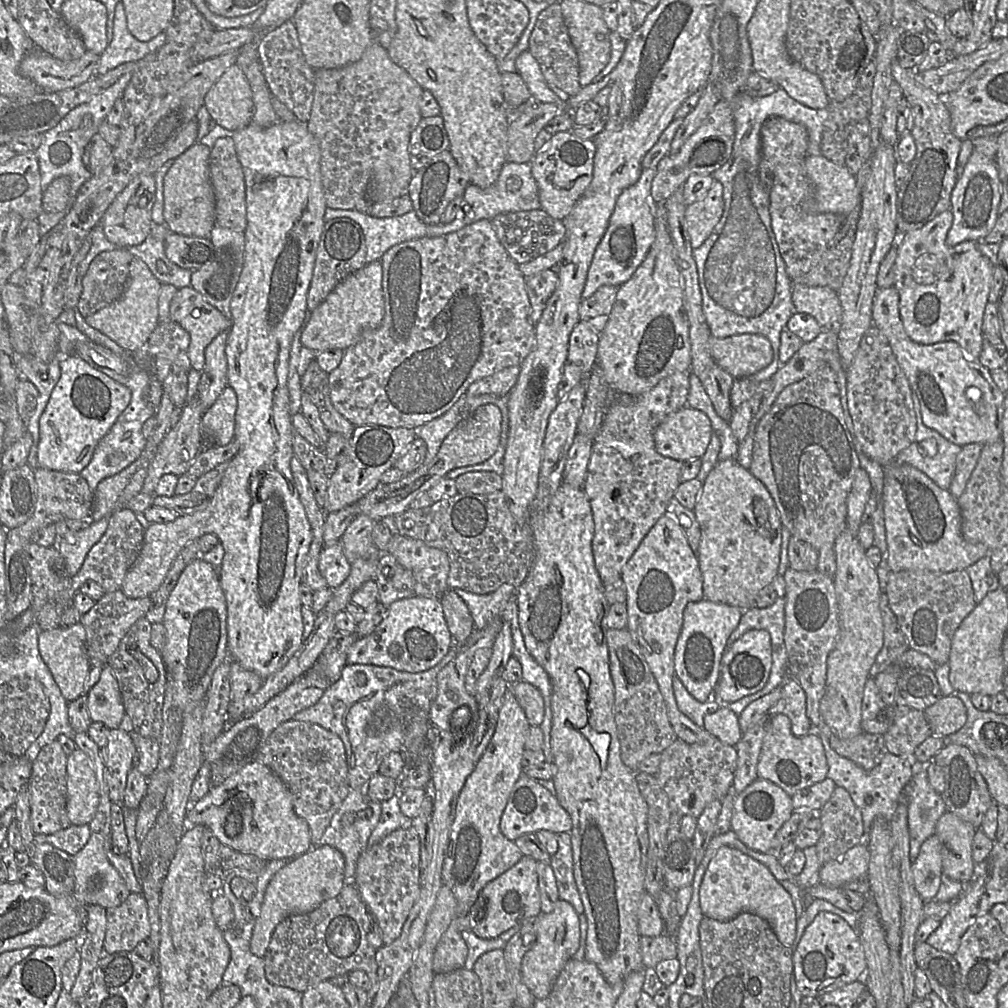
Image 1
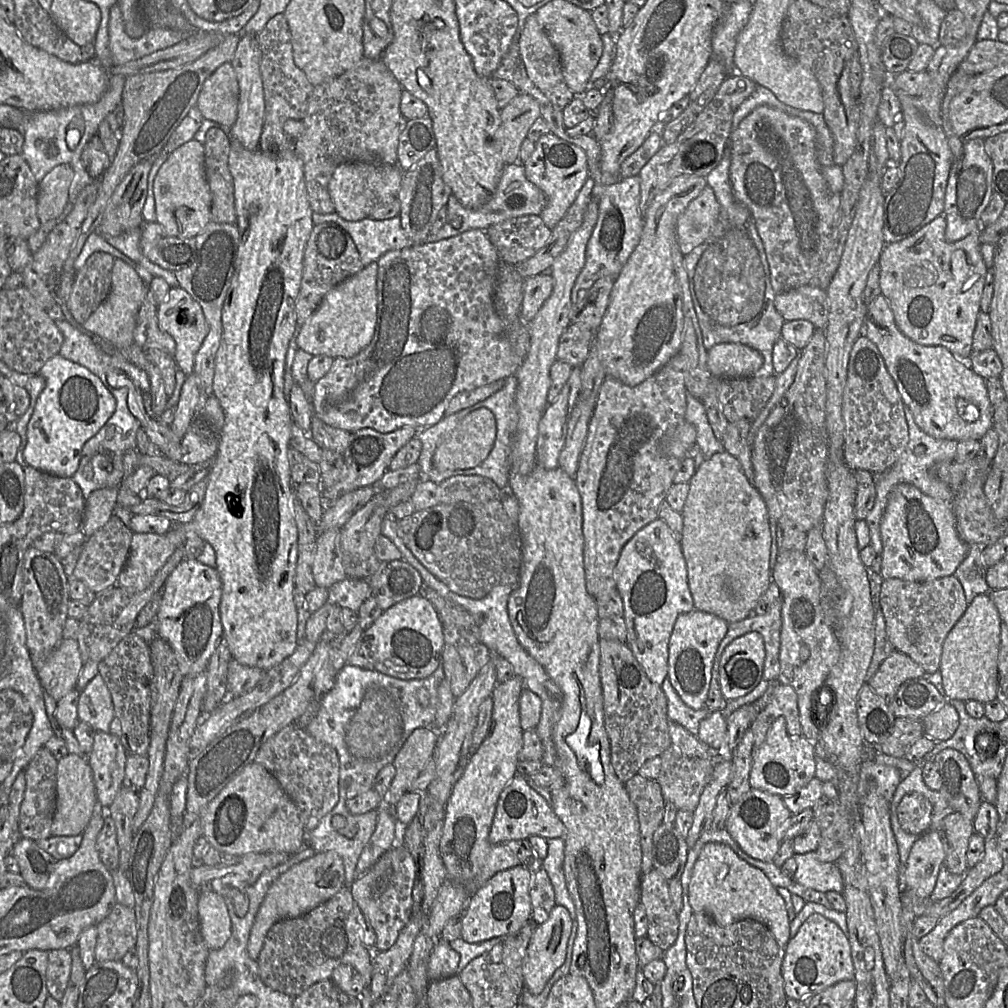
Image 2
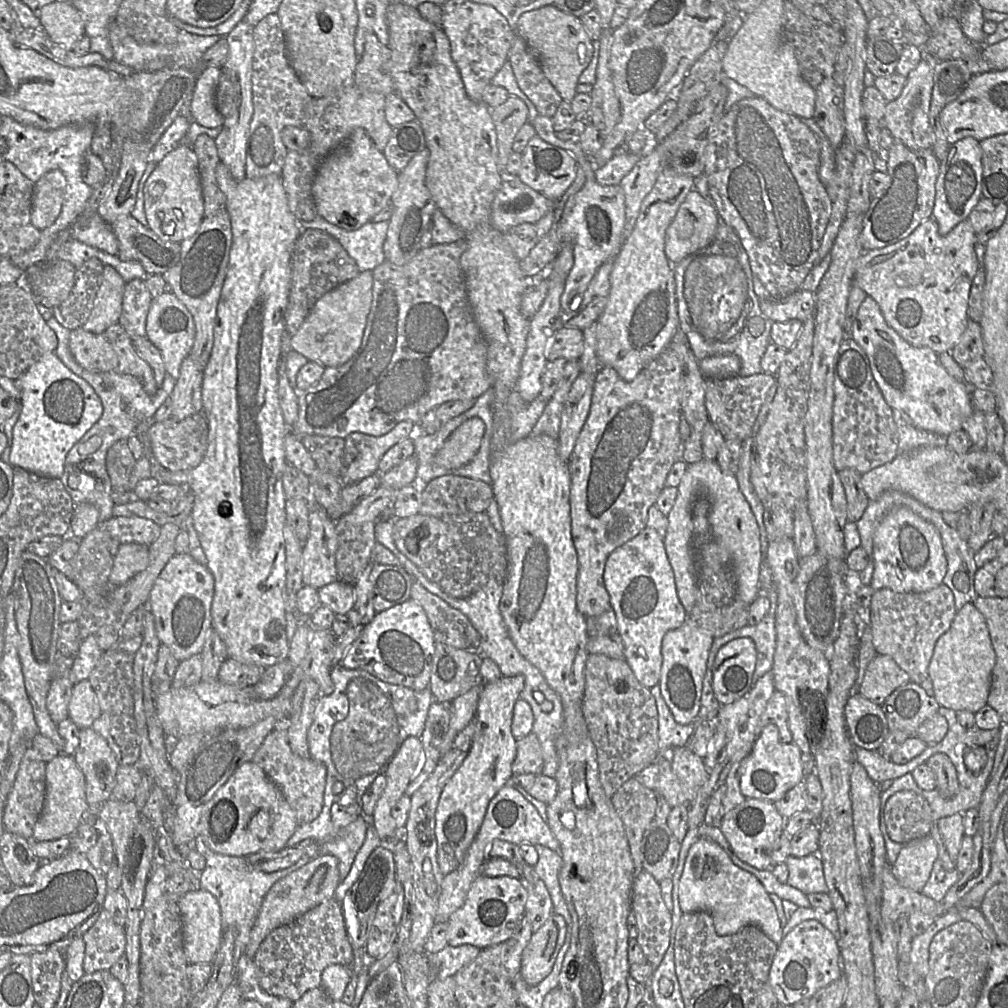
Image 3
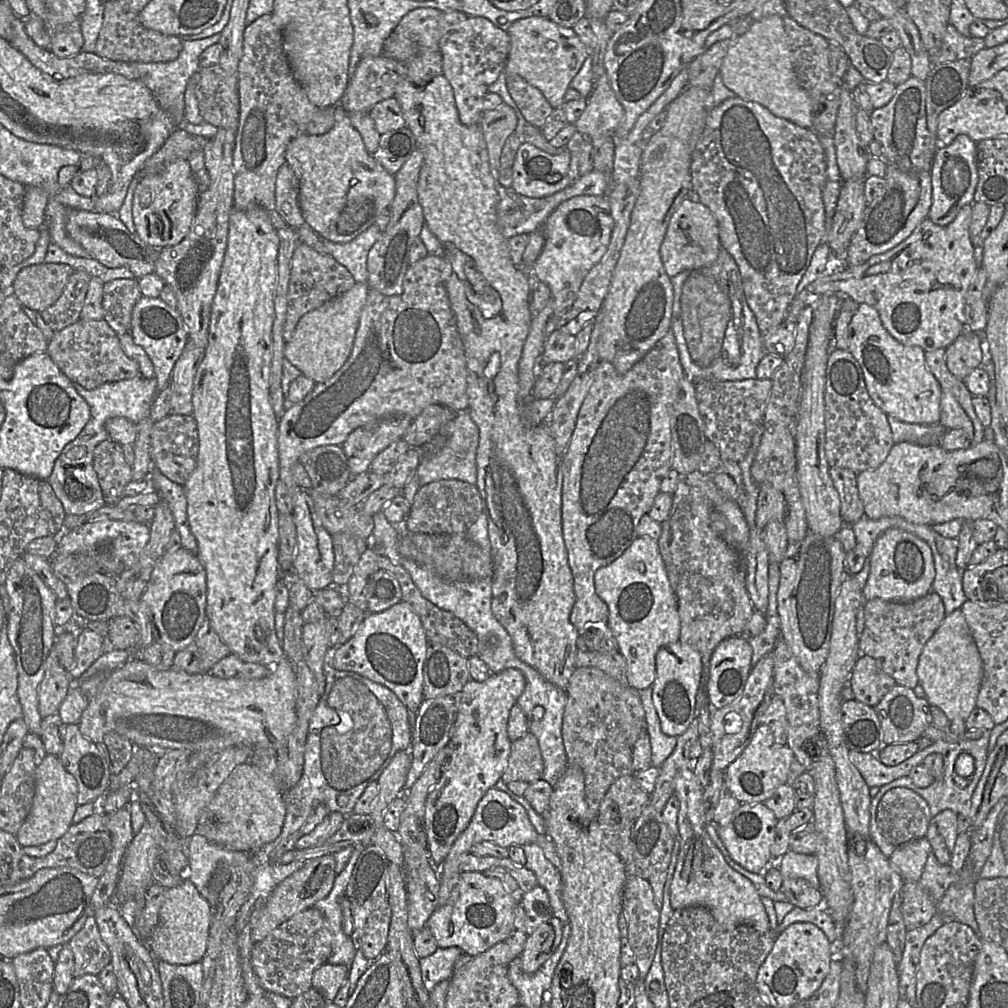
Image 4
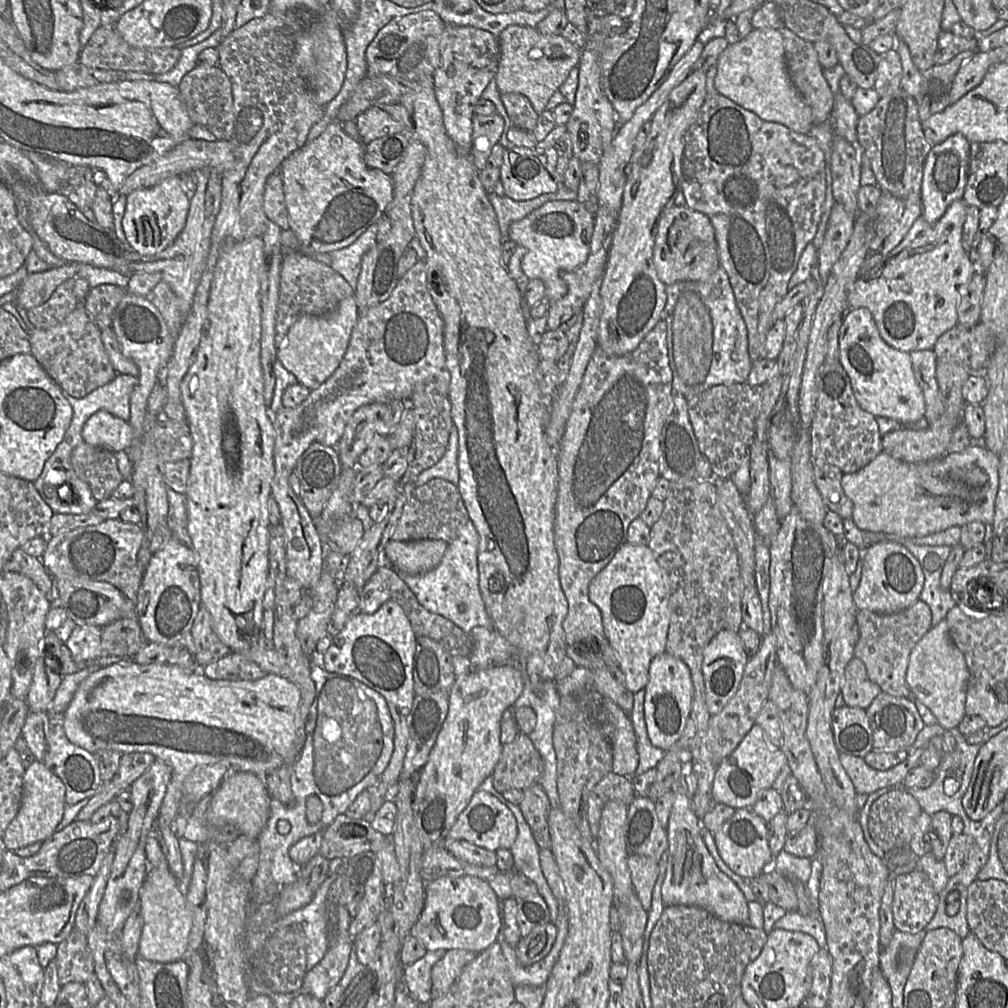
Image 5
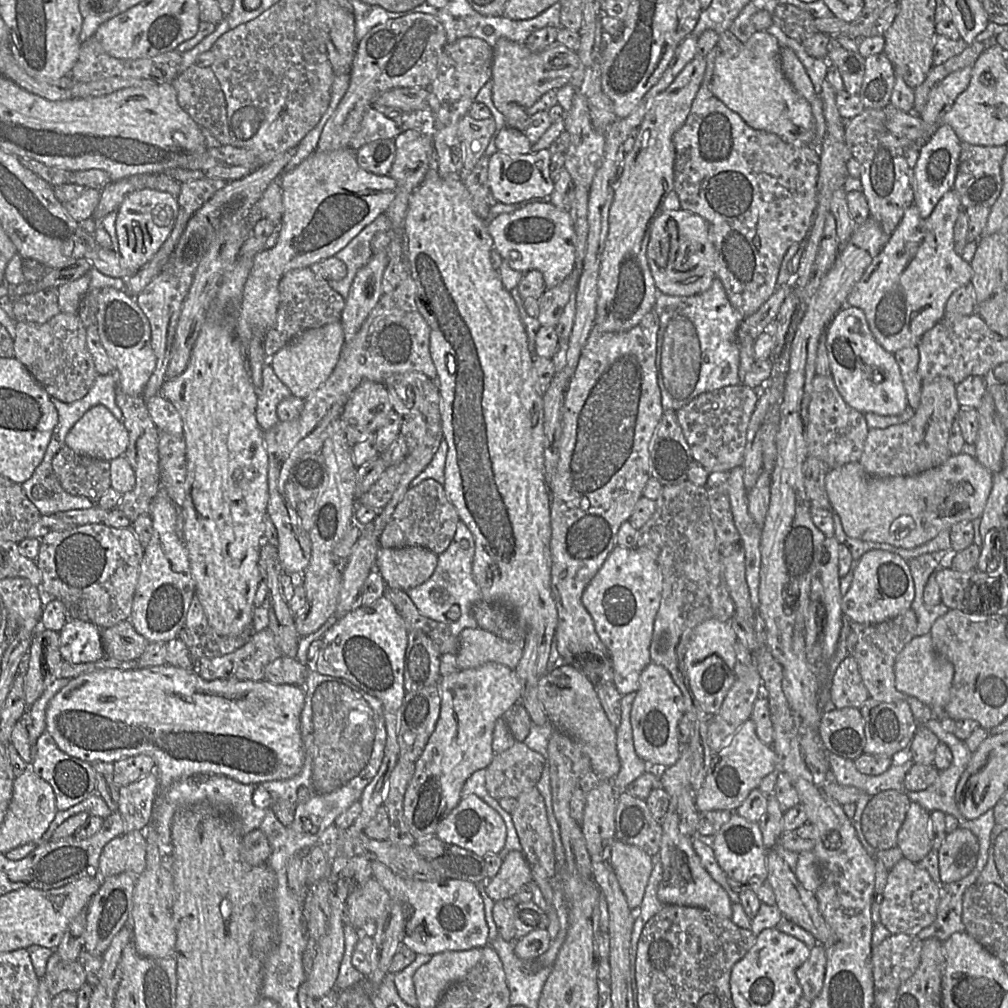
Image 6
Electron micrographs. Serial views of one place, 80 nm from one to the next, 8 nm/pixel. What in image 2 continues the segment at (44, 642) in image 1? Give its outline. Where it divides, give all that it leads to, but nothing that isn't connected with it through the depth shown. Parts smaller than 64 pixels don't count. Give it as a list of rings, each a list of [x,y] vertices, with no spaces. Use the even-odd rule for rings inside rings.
[[[62,639],[38,673],[44,691],[60,700],[76,687],[83,665],[77,639]]]

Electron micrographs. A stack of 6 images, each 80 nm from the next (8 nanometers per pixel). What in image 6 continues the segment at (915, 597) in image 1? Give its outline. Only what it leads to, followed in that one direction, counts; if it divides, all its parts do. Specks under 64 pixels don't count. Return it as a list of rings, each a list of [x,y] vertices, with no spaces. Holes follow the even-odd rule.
[[[910,608],[880,623],[851,623],[851,629],[856,636],[856,643],[852,656],[858,664],[862,681],[869,693],[869,698],[884,703],[906,699],[907,694],[898,691],[895,686],[894,664],[897,655],[902,651],[905,645],[915,637],[916,626],[916,614]]]

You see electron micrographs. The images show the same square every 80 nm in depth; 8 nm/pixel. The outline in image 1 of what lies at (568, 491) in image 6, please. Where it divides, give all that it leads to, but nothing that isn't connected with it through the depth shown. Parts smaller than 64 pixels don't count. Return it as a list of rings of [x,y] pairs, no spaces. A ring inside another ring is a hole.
[[[680,371],[675,372],[661,381],[659,381],[654,387],[640,394],[630,403],[615,402],[608,404],[602,421],[602,426],[598,434],[593,438],[592,451],[588,464],[586,480],[583,485],[583,490],[587,494],[593,513],[593,520],[595,523],[594,536],[592,540],[592,551],[595,561],[596,569],[599,573],[601,581],[605,587],[612,586],[614,582],[621,576],[621,571],[624,565],[628,562],[631,556],[634,554],[636,549],[639,547],[641,541],[646,536],[650,528],[663,516],[666,515],[668,505],[670,501],[674,498],[674,493],[682,482],[680,479],[681,468],[684,461],[679,461],[673,458],[665,457],[659,454],[655,448],[653,433],[657,426],[661,424],[668,416],[677,412],[681,408],[686,406],[686,401],[689,393],[690,387],[690,372]]]

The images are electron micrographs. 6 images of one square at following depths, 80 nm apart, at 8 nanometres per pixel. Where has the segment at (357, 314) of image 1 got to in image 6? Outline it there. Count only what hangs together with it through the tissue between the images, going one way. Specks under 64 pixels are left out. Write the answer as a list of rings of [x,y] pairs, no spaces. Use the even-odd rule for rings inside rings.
[[[336,321],[320,328],[306,330],[298,335],[289,344],[275,353],[266,365],[271,365],[277,377],[287,386],[292,396],[306,400],[331,376],[340,358],[344,343],[345,339],[342,324],[340,321]]]

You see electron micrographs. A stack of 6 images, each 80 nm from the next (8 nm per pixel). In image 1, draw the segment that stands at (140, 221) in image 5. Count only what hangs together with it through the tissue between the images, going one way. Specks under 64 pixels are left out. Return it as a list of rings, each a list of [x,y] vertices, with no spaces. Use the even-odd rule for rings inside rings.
[[[196,142],[182,151],[163,180],[164,224],[183,236],[208,237],[215,224],[215,194],[211,183],[209,158],[211,147]]]

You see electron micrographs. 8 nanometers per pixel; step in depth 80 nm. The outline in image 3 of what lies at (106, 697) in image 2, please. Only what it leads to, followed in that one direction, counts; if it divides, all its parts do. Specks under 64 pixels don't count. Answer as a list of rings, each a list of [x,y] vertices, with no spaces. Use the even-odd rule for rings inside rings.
[[[88,680],[76,683],[68,706],[69,719],[80,728],[91,728],[102,714],[96,694]]]

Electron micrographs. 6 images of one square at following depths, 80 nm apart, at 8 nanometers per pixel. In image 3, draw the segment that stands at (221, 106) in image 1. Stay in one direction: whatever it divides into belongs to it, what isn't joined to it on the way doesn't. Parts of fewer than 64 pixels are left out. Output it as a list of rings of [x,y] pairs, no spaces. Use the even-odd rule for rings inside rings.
[[[221,67],[205,69],[197,78],[189,102],[192,122],[207,128],[222,127],[225,118],[216,105],[216,91],[221,75]]]

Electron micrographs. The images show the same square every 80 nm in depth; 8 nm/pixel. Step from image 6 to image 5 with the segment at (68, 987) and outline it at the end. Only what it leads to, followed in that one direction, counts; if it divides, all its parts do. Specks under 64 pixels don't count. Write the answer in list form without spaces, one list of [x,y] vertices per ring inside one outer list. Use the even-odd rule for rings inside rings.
[[[74,930],[57,945],[55,957],[61,987],[70,982],[86,983],[94,976],[93,956],[88,948],[88,934]]]

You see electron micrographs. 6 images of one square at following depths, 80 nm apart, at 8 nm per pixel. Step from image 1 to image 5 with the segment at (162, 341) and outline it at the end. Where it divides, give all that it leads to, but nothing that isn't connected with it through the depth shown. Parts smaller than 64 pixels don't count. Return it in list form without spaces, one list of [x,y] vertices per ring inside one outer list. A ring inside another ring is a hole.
[[[104,284],[90,289],[83,305],[89,319],[98,327],[111,327],[111,318],[122,298],[128,294],[127,288]]]

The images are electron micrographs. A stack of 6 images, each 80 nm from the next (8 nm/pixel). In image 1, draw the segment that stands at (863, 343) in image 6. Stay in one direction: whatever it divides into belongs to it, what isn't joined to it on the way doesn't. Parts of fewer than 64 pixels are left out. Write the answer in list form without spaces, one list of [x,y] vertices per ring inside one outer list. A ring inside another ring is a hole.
[[[894,286],[877,291],[873,301],[872,320],[872,326],[879,328],[887,337],[897,362],[907,377],[912,392],[919,402],[921,420],[925,426],[959,446],[973,443],[985,445],[1001,440],[1001,418],[1005,395],[994,383],[992,372],[978,361],[977,356],[971,356],[954,341],[930,345],[913,341],[903,326],[899,312],[899,292]]]

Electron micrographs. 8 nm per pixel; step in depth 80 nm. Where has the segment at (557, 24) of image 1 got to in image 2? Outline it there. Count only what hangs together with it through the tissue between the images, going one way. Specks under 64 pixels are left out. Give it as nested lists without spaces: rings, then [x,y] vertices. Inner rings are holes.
[[[534,14],[528,16],[525,25],[520,31],[518,28],[517,42],[518,53],[529,79],[555,109],[563,109],[574,99],[575,94],[565,82],[559,52],[548,38],[544,28],[538,23]]]

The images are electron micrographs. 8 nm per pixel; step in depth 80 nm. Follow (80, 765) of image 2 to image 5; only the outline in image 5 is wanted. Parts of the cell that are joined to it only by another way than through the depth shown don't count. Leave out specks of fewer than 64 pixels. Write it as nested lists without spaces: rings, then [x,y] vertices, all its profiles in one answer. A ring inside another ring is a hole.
[[[36,760],[26,768],[20,809],[2,836],[7,849],[15,851],[49,839],[57,830],[66,807],[64,784],[42,760]]]

